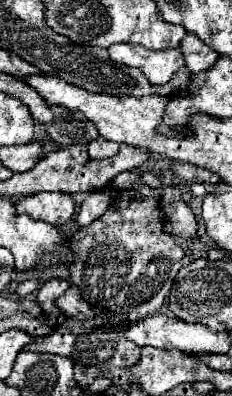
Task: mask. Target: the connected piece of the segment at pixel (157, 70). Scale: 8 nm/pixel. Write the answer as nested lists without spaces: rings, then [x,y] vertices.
[[[116,43],[108,47],[108,53],[112,61],[128,65],[128,67],[138,67],[140,71],[144,71],[148,81],[154,85],[166,83],[184,65],[184,57],[178,47],[152,51],[152,49],[144,49],[142,45]]]

